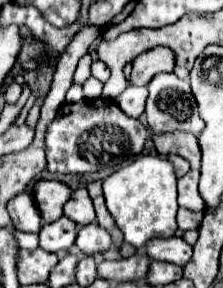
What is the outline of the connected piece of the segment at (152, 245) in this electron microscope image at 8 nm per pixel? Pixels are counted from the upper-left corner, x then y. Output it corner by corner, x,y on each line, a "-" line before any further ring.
179,236
149,240
145,244
145,252
149,254
151,260
165,260
177,266
185,266
191,258
191,246

